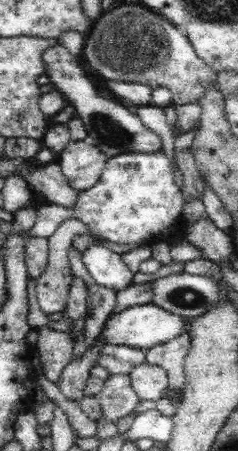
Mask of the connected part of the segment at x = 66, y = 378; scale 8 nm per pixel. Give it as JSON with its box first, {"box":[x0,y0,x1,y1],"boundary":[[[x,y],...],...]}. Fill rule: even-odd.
{"box":[59,334,104,401],"boundary":[[[98,334],[95,342],[88,346],[80,357],[75,357],[66,365],[60,377],[59,389],[67,399],[79,401],[86,396],[84,389],[88,378],[92,376],[90,370],[99,364],[100,353],[104,345]]]}

